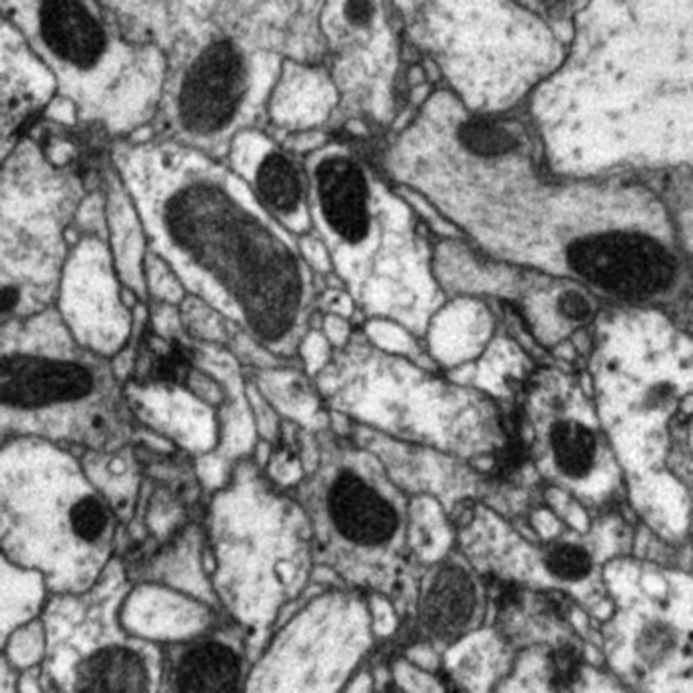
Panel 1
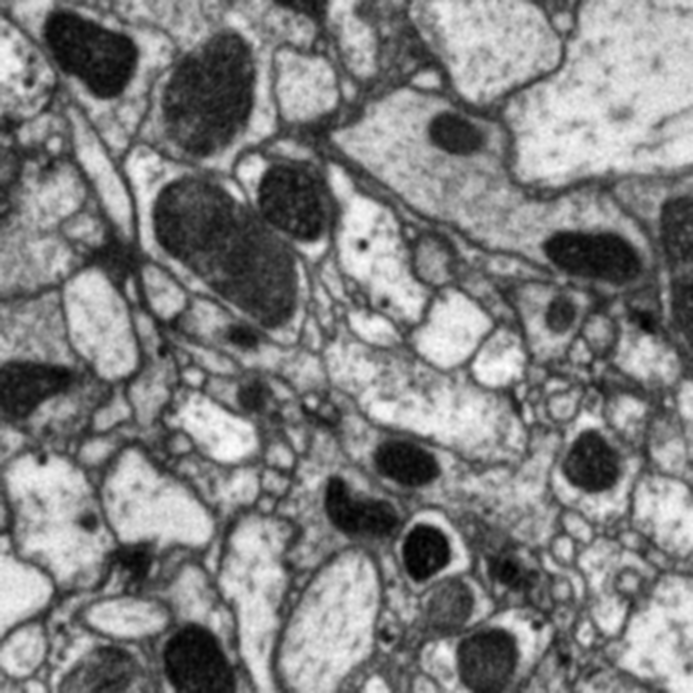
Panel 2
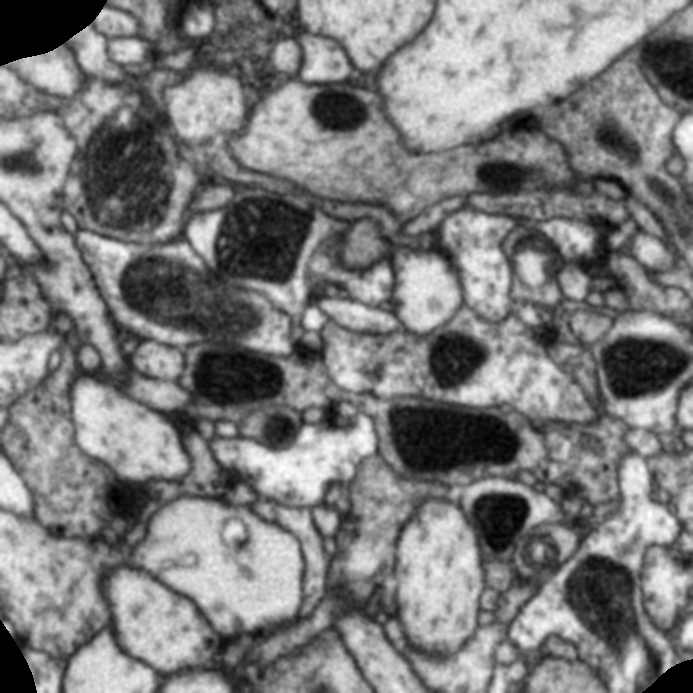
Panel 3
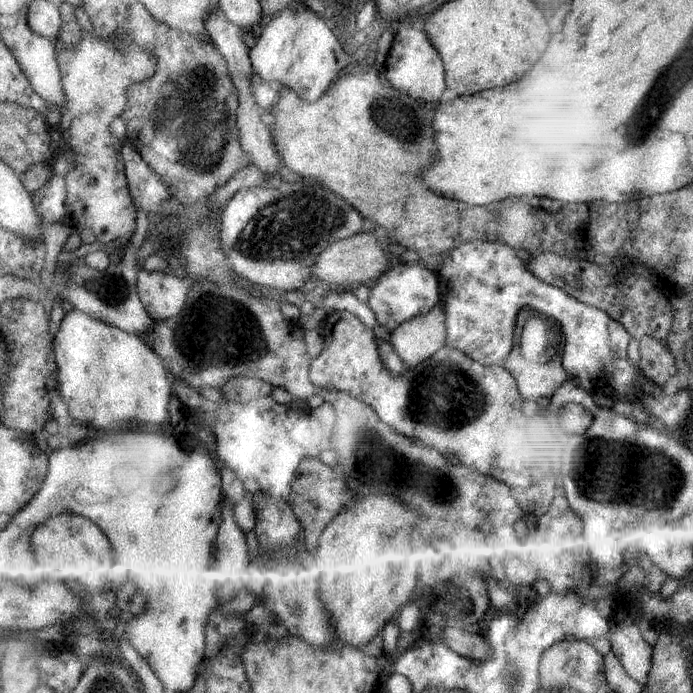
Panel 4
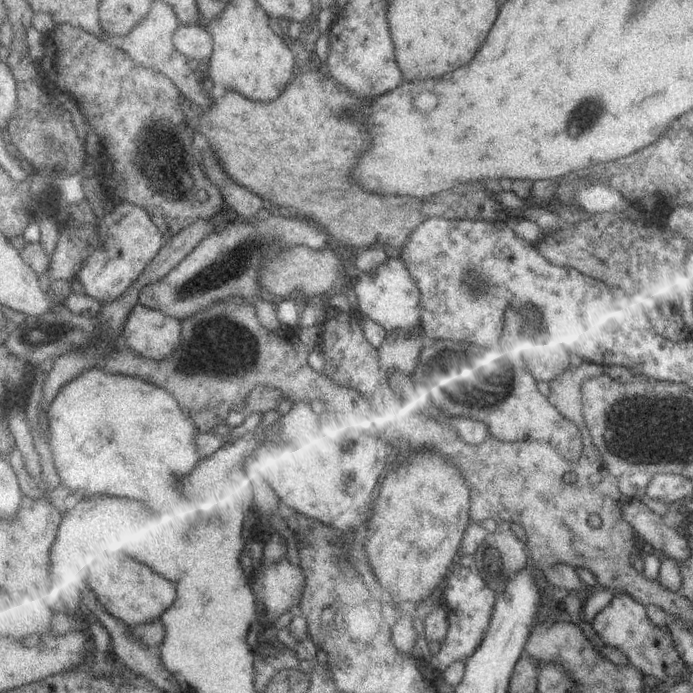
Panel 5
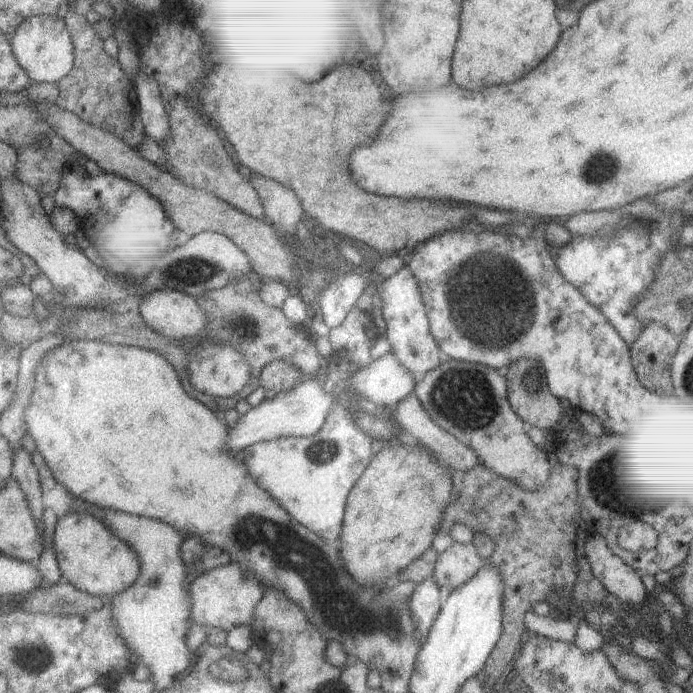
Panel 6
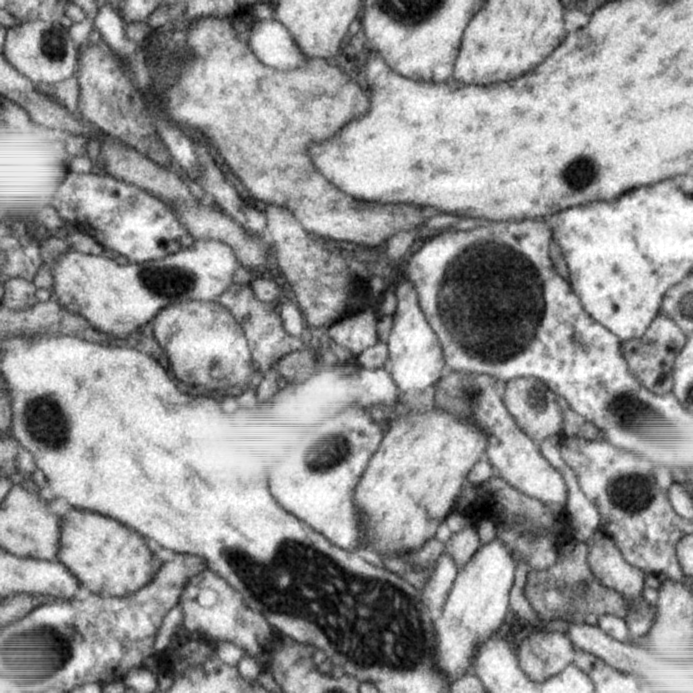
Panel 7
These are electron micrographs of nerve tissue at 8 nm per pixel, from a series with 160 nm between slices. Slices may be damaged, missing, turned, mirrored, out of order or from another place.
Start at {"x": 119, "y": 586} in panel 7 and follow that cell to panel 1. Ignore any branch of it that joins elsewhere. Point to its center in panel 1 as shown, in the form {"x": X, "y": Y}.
{"x": 43, "y": 511}

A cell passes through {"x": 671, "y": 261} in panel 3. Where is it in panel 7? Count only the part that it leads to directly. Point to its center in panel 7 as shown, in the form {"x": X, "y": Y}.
{"x": 650, "y": 358}

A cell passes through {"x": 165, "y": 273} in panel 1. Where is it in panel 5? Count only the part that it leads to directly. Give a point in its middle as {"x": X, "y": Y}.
{"x": 154, "y": 333}

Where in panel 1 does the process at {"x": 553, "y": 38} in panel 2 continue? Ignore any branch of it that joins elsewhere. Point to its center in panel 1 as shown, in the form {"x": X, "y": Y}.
{"x": 491, "y": 51}

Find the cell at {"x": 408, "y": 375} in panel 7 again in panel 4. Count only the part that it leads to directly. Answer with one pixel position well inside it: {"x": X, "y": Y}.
{"x": 401, "y": 292}

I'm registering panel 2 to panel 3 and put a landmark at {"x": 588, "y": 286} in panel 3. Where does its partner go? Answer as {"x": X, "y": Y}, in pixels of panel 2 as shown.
{"x": 594, "y": 377}

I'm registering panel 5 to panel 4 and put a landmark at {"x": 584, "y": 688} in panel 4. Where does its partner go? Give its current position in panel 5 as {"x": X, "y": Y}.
{"x": 634, "y": 646}

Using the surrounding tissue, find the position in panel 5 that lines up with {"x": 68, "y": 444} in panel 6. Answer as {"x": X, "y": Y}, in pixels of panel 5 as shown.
{"x": 79, "y": 488}

